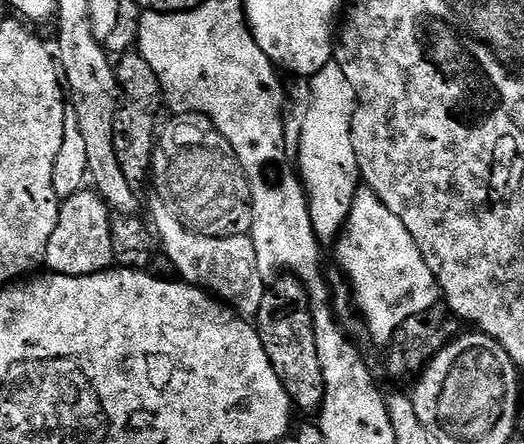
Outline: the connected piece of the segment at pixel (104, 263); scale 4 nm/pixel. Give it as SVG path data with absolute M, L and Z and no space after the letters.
M85 188L63 199L54 236L50 236L50 244L46 244L47 269L66 276L90 276L109 269L113 265L112 219L107 203L91 189Z

